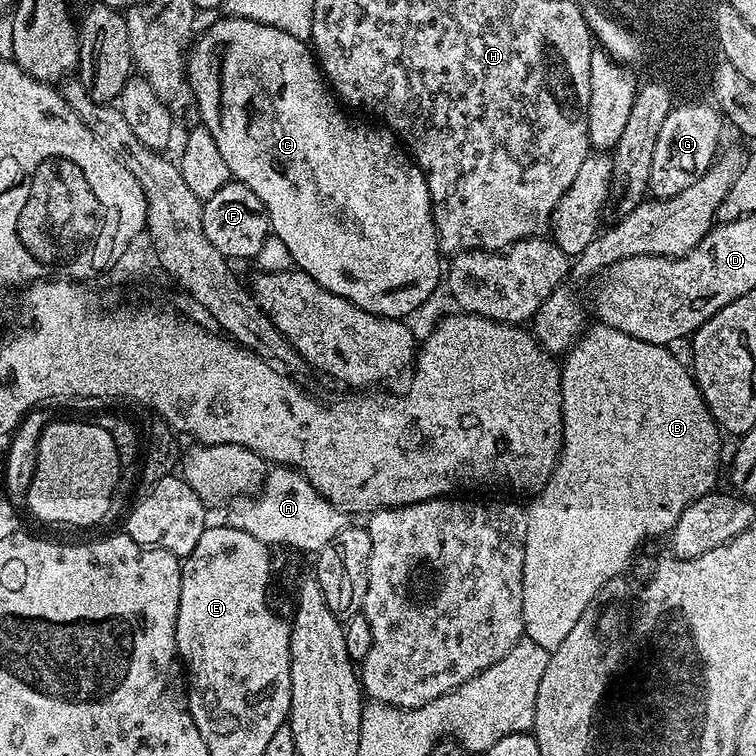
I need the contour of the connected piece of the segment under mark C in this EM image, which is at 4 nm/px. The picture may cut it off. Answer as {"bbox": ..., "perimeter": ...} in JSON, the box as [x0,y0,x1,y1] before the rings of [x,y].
{"bbox":[186,16,442,318],"perimeter":[[[228,16],[216,20],[192,44],[192,53],[186,56],[186,84],[192,87],[192,96],[196,99],[196,108],[200,111],[199,123],[210,130],[222,159],[230,170],[232,180],[245,184],[262,202],[268,211],[268,223],[271,235],[277,236],[290,250],[293,265],[326,290],[346,298],[351,304],[357,304],[375,316],[408,318],[419,304],[424,304],[432,296],[432,291],[442,284],[442,264],[440,268],[440,242],[436,235],[436,223],[432,217],[432,199],[426,186],[426,178],[420,167],[415,164],[403,147],[398,146],[391,132],[383,127],[367,128],[364,124],[355,124],[350,117],[344,116],[345,109],[334,99],[324,73],[320,71],[317,57],[310,51],[305,41],[286,34],[274,26],[262,22],[247,20],[241,16]]]}

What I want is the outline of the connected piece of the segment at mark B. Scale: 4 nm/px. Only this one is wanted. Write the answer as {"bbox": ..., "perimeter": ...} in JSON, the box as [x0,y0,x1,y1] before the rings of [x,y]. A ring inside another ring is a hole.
{"bbox":[522,323,722,654],"perimeter":[[[597,323],[596,328],[589,327],[580,339],[568,349],[562,360],[560,370],[560,389],[562,390],[562,426],[564,442],[560,445],[560,460],[556,464],[552,477],[546,482],[541,492],[535,493],[527,505],[528,529],[524,543],[524,561],[522,562],[522,618],[524,619],[524,636],[538,642],[551,654],[555,648],[562,646],[570,630],[591,608],[596,595],[627,566],[632,560],[639,544],[652,540],[655,536],[667,537],[679,520],[679,516],[696,499],[713,491],[717,487],[716,475],[720,472],[720,444],[722,438],[713,431],[713,419],[709,419],[707,407],[700,393],[700,387],[678,357],[672,353],[671,347],[662,344],[642,342],[638,338],[630,338],[630,334],[622,334],[622,330],[614,330],[610,326]]]}

